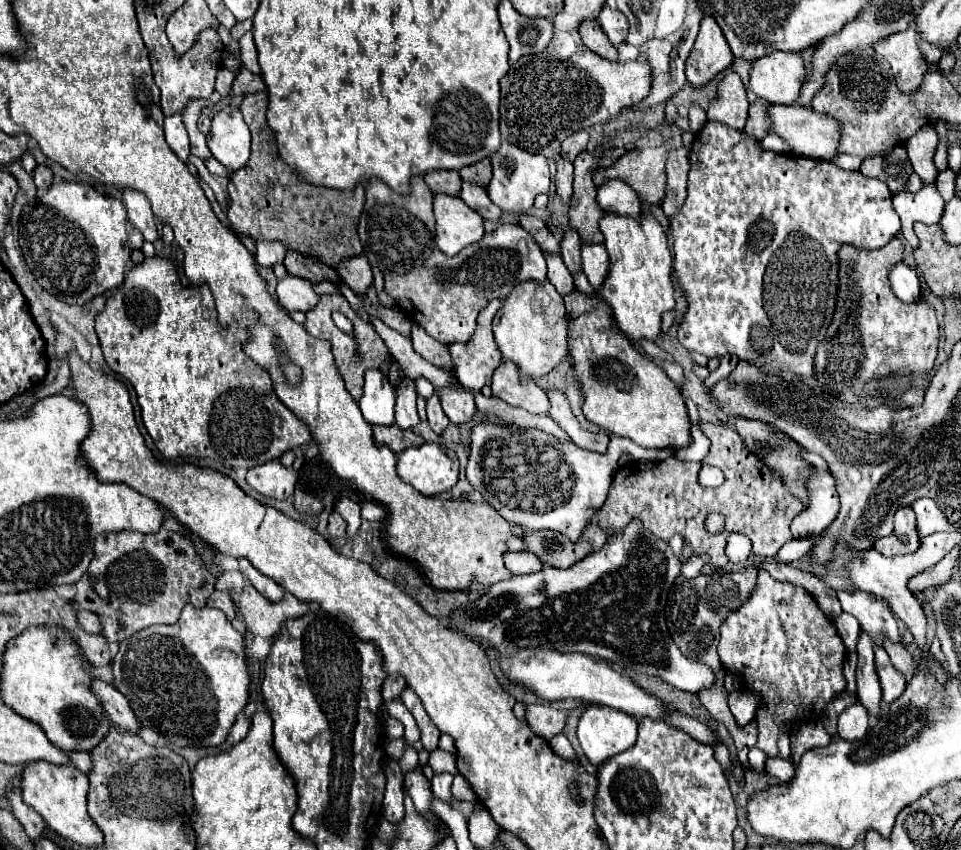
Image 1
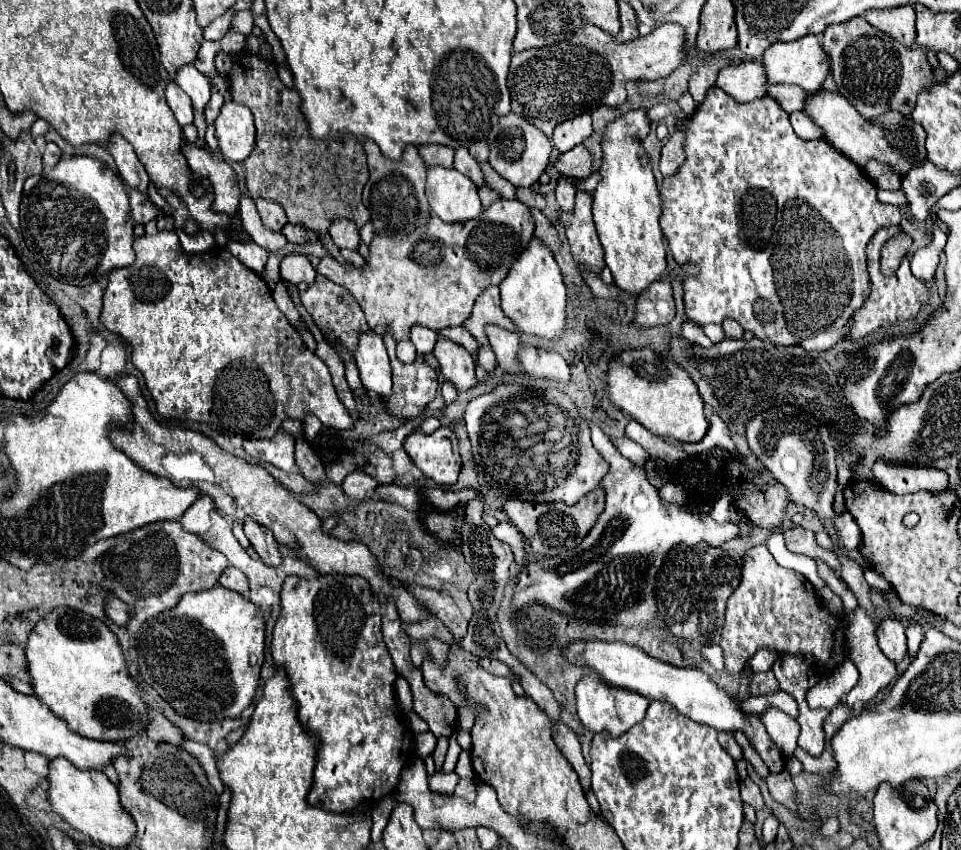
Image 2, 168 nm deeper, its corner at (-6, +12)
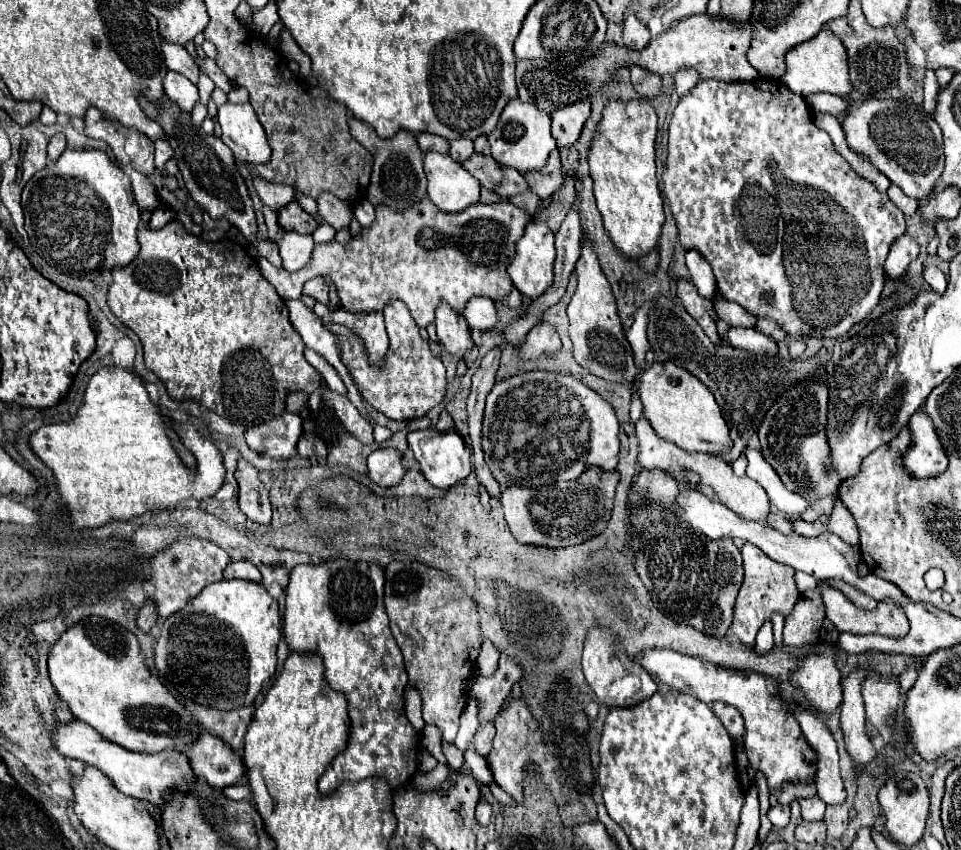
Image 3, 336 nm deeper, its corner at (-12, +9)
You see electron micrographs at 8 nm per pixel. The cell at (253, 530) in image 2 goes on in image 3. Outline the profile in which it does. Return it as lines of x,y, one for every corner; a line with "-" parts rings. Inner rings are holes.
238,458
238,468
236,468
236,480
238,480
238,504
240,510
252,520
260,524
270,524
272,510
270,510
270,500
268,500
268,488
266,484
258,478
260,470
254,468
248,460

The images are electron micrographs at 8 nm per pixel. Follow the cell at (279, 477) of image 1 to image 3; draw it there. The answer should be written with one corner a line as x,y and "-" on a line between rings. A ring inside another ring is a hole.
282,412
282,422
262,422
246,430
246,442
252,450
272,458
290,458
296,454
298,438
302,436
302,418
294,412

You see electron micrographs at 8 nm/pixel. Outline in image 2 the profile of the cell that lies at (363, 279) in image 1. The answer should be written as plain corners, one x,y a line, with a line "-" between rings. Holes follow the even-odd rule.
336,219
336,223
330,227
330,237
338,249
358,251
360,247
358,227
348,219

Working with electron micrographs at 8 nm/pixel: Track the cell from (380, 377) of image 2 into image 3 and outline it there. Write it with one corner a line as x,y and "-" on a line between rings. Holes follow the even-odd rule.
316,303
313,312
322,318
322,322
340,322
346,328
354,330
366,344
366,352
372,364
382,362
388,350
388,336
384,330
382,312
350,312
350,310
330,311
321,303

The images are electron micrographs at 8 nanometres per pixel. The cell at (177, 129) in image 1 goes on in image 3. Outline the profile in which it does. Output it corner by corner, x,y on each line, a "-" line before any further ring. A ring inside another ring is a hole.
168,70
164,76
164,94
172,98
182,110
190,112
198,100
198,88
178,72

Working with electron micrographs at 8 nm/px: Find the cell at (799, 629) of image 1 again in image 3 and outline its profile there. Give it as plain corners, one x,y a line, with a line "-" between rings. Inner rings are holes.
746,542
742,548
742,558
744,558
744,582
736,600
736,608
734,608
734,622
730,626
732,634
736,634
744,646
752,646
754,638
760,630
760,626
770,620
772,612
782,612
784,616
788,616
794,608
794,604
800,598
800,592
796,590
794,584
794,572
790,566
780,564
772,558
768,558
762,550
758,550
754,544

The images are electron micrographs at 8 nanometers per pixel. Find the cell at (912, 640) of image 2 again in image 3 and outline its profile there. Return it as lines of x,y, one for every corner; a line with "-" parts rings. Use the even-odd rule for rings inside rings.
910,668
908,672
904,672
904,674
900,676
900,694
902,694
902,698
904,698
906,692
914,686
916,678
918,678
918,670
916,670
916,668

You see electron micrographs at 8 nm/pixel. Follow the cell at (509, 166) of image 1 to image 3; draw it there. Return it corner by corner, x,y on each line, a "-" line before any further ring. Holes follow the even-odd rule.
512,98
506,104
498,126
488,134
488,142
492,146
494,160
512,166
518,172
540,170
546,164
548,154
556,148
556,142
550,134
550,114
538,110
534,102
522,102
520,98

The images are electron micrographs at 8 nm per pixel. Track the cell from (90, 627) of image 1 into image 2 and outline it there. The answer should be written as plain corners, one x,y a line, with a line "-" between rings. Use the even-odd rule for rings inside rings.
108,597
106,603
104,603
104,611
106,611
106,617
112,619
116,625
126,625
126,621
130,619
130,611
128,611
128,605
116,597

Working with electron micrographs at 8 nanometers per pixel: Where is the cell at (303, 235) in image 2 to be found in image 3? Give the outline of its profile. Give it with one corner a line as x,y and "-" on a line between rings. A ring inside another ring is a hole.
292,200
290,204
278,210
278,222
282,224
284,230
294,230
298,234
312,234
318,226
316,218
304,212
296,200

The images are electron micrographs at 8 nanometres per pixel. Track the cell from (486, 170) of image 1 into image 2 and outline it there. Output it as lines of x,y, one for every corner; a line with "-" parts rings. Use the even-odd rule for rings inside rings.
478,141
478,143
470,145
470,155
472,155
478,163
488,161
488,145
486,145
486,141

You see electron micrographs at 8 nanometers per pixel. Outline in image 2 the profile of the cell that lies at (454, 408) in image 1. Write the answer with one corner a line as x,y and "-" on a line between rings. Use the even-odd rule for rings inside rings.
438,339
434,347
434,357
440,363
440,371
446,381
450,381
458,393
464,393
478,385
474,375
474,357
456,343

